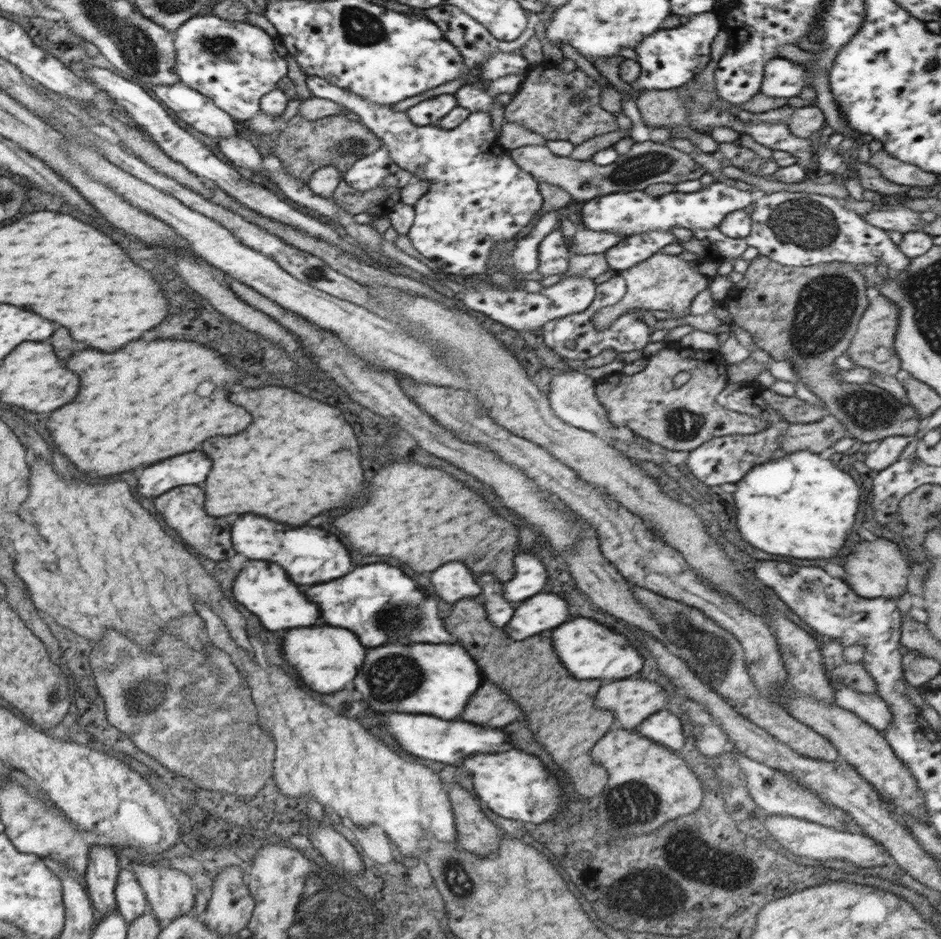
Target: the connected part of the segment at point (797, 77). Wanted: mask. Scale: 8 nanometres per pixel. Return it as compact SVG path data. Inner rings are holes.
M774 57L764 65L759 92L778 98L799 96L804 86L804 73L800 63Z

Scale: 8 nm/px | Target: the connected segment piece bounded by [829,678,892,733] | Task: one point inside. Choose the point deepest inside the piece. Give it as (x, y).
(871, 709)

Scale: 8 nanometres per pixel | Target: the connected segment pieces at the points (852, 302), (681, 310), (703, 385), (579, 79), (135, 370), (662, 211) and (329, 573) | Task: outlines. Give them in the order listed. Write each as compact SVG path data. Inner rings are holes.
M759 254L750 261L744 279L729 290L723 304L730 310L731 322L750 332L758 348L766 351L776 361L786 360L792 363L792 370L795 370L800 382L821 398L827 413L838 419L849 436L856 441L874 442L889 436L912 437L922 420L914 406L894 398L892 394L872 383L856 384L836 379L836 372L839 370L836 359L847 354L860 317L868 308L869 301L866 279L857 272L855 265L829 262L824 265L793 267Z
M662 252L654 253L650 258L618 272L618 280L626 283L625 295L614 306L601 308L594 316L593 323L597 329L605 329L613 320L624 314L625 310L642 308L647 311L662 310L678 318L688 316L689 308L697 294L706 290L710 278L696 272L688 261L679 255L668 255Z
M671 344L648 360L646 368L638 374L612 373L602 377L595 385L595 393L600 404L606 408L606 411L610 411L609 420L612 423L623 423L628 426L640 439L660 444L668 450L691 451L711 438L756 434L769 425L769 421L764 417L750 416L735 410L728 410L715 401L716 395L728 384L725 369L728 361L724 360L720 351L704 352L684 349L679 344ZM677 372L690 372L690 379L680 388L674 388L672 383L672 378Z
M531 67L521 86L505 106L505 120L516 122L524 128L541 134L548 140L569 140L582 144L595 136L614 132L619 128L613 113L604 110L600 104L602 86L577 68L570 73L559 69ZM583 95L579 103L572 103L573 96Z
M132 342L132 348L124 346L124 350L110 354L86 350L74 354L66 366L80 374L80 386L84 386L84 390L76 402L70 402L56 410L56 414L50 414L46 428L58 450L84 474L94 472L102 478L128 472L138 466L150 466L158 460L196 450L208 436L232 436L244 430L230 428L230 424L246 426L250 422L242 408L228 406L228 402L220 398L224 396L224 384L236 382L240 372L222 362L214 350L196 342ZM208 358L214 392L208 394L206 400L206 396L196 394L194 378L198 388L208 382ZM210 396L216 396L218 402L212 402ZM210 402L212 406L200 406Z
M717 181L696 192L672 191L670 194L649 195L646 190L616 191L586 201L577 218L578 225L587 230L614 232L625 238L640 232L672 231L676 227L692 231L718 228L730 212L743 210L754 201L756 193L738 190Z
M244 514L232 524L230 536L232 536L232 546L236 548L238 554L244 554L250 560L268 560L280 564L290 576L290 580L296 584L328 582L344 576L348 570L354 568L344 544L332 534L324 536L324 530L320 528L310 528L310 526L288 528L284 524L254 514Z

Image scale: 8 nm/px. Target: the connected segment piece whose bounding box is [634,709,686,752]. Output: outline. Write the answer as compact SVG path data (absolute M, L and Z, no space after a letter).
M664 709L646 718L634 730L674 752L679 752L686 742L682 722L675 714L671 714L670 711Z

